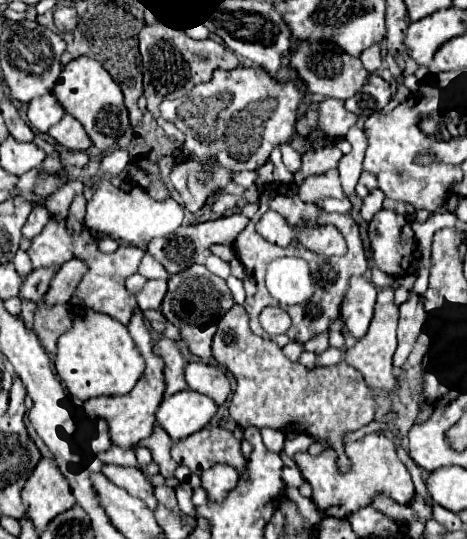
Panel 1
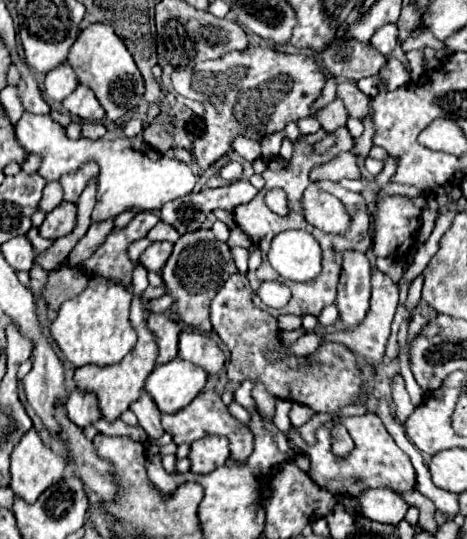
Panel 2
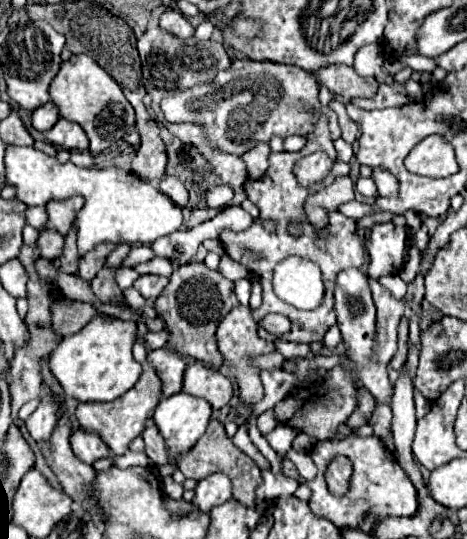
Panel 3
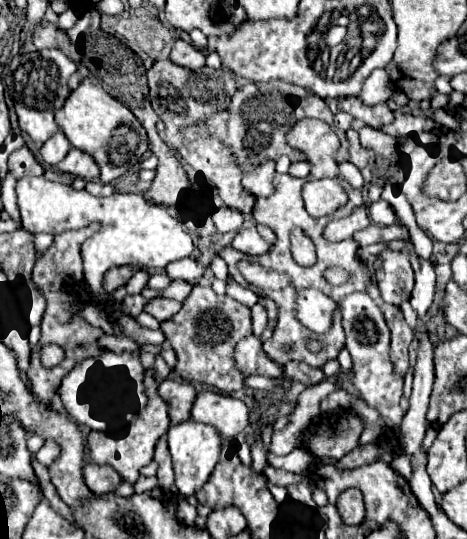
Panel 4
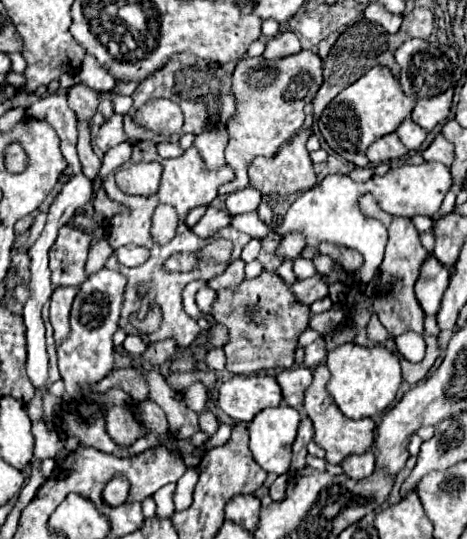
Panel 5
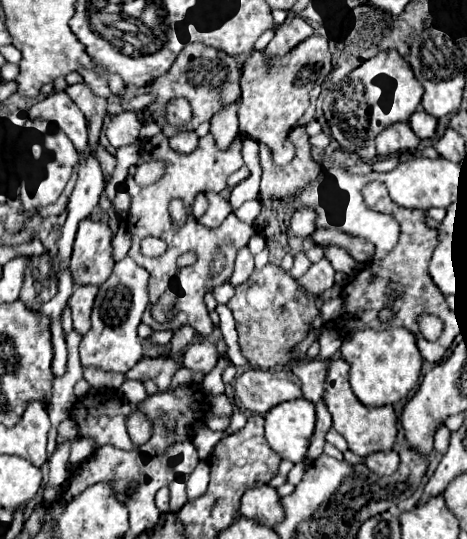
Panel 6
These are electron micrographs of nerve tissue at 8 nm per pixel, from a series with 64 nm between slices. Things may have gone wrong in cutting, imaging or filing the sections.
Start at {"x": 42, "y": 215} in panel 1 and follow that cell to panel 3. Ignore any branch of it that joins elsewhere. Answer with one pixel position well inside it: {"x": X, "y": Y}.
{"x": 37, "y": 217}

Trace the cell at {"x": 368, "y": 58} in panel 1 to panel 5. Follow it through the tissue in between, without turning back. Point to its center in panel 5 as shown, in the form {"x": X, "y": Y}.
{"x": 91, "y": 73}

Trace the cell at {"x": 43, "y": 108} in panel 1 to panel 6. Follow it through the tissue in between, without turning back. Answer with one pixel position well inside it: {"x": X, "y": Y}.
{"x": 423, "y": 127}

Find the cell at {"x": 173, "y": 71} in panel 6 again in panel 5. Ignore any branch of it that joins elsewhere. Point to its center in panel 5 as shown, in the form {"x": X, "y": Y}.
{"x": 201, "y": 88}

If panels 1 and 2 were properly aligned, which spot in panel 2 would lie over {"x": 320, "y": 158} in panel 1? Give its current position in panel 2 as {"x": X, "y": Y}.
{"x": 329, "y": 139}

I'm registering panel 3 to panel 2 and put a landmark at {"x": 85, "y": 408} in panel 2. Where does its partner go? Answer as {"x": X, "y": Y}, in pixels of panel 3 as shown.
{"x": 93, "y": 441}

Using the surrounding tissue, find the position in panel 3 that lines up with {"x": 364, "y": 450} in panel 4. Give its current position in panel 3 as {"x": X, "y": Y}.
{"x": 350, "y": 425}

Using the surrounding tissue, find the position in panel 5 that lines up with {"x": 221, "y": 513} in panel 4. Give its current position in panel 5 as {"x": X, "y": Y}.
{"x": 244, "y": 495}

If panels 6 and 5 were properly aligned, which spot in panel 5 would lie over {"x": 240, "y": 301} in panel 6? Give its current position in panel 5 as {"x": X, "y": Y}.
{"x": 230, "y": 306}

